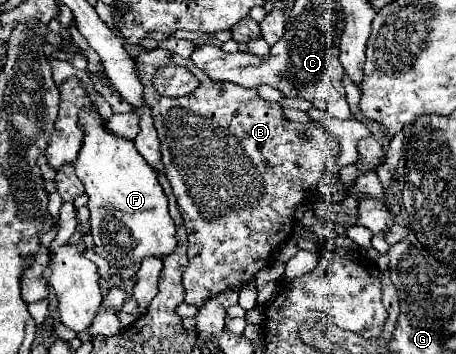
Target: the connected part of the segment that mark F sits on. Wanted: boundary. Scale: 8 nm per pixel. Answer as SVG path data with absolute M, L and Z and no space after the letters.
M82 110L80 124L86 136L74 168L90 198L88 208L94 252L108 260L110 268L138 266L148 256L162 260L172 254L176 250L176 226L168 214L168 198L154 170L138 154L134 142L108 134L104 130L104 120L96 112Z

